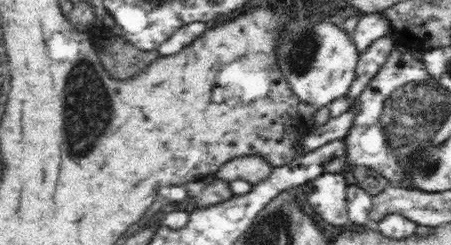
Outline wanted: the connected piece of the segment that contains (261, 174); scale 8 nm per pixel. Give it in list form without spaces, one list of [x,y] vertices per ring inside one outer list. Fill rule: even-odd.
[[[257,154],[241,156],[223,163],[217,169],[214,177],[228,181],[228,183],[235,180],[249,181],[255,186],[260,181],[265,181],[273,168],[271,164],[267,163],[267,159],[261,158]]]

